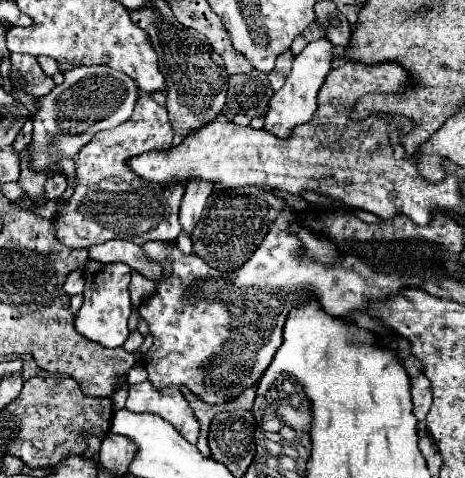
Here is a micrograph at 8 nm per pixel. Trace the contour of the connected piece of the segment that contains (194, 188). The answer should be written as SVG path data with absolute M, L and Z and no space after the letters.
M193 178L193 182L187 182L185 196L181 202L181 212L179 212L179 222L185 234L193 232L193 226L201 218L201 212L211 192L213 186L209 186L209 182L201 182L201 178Z

